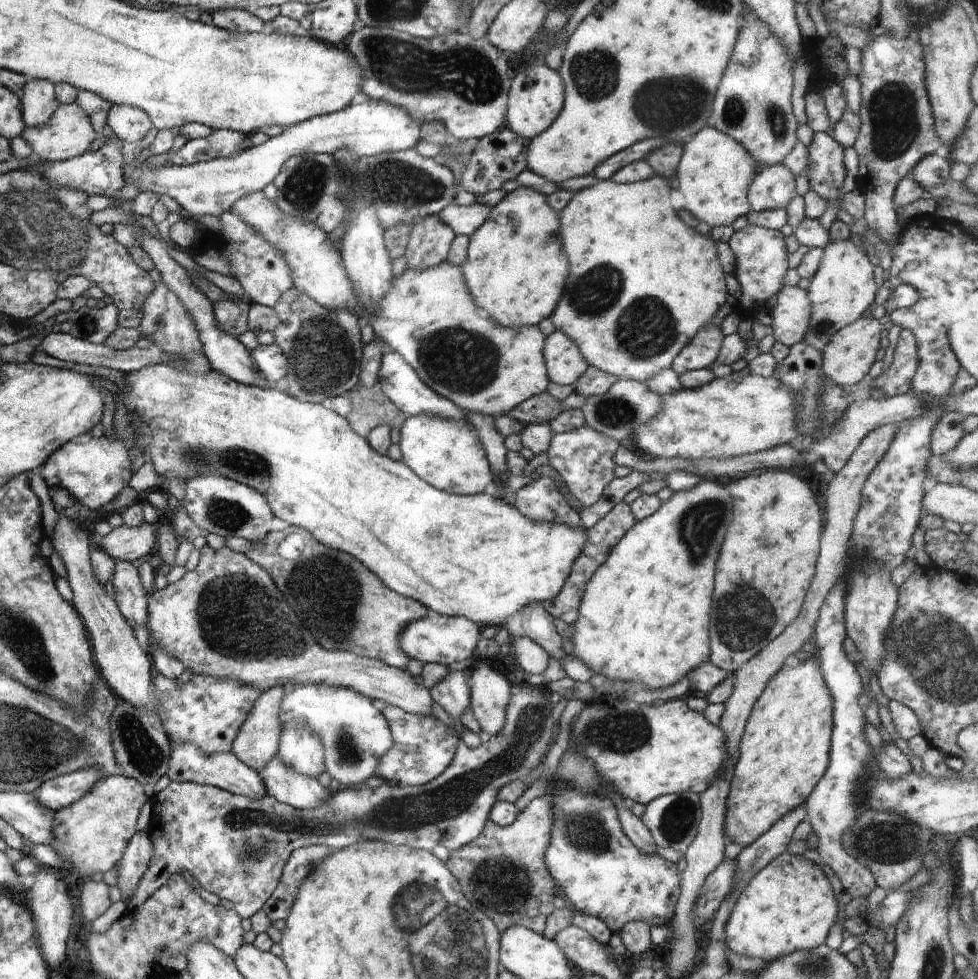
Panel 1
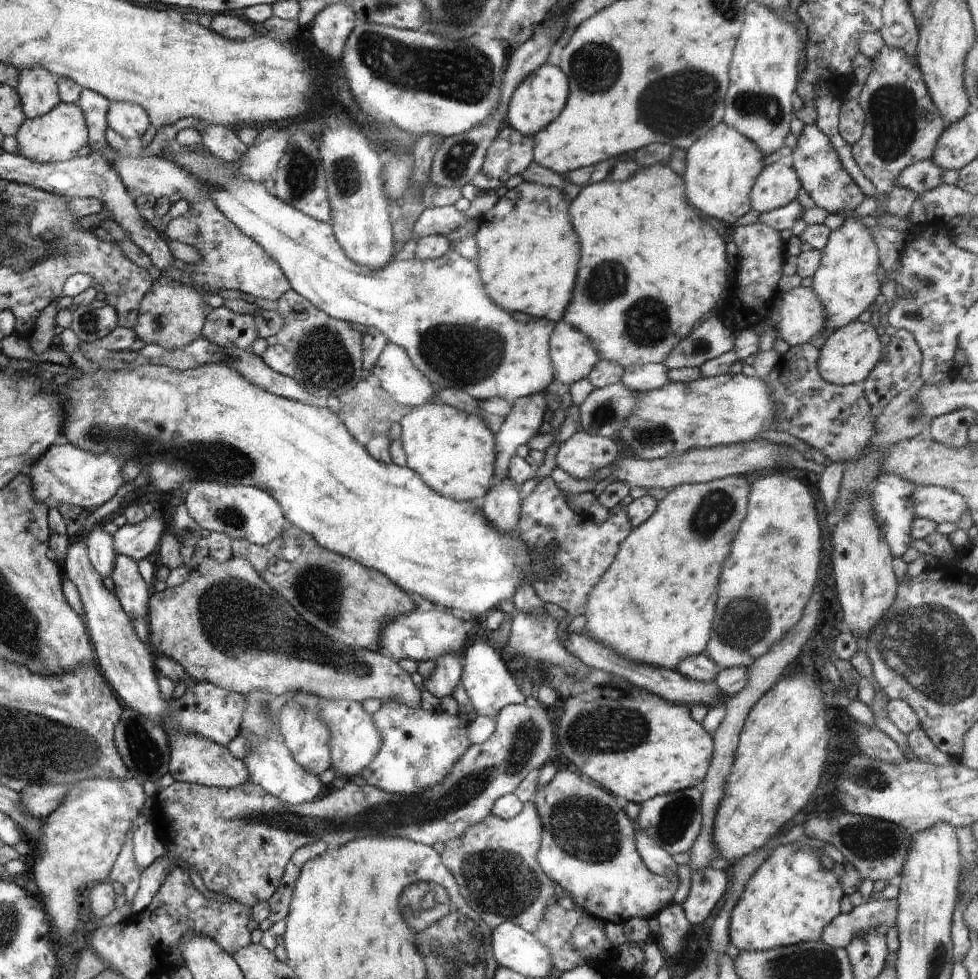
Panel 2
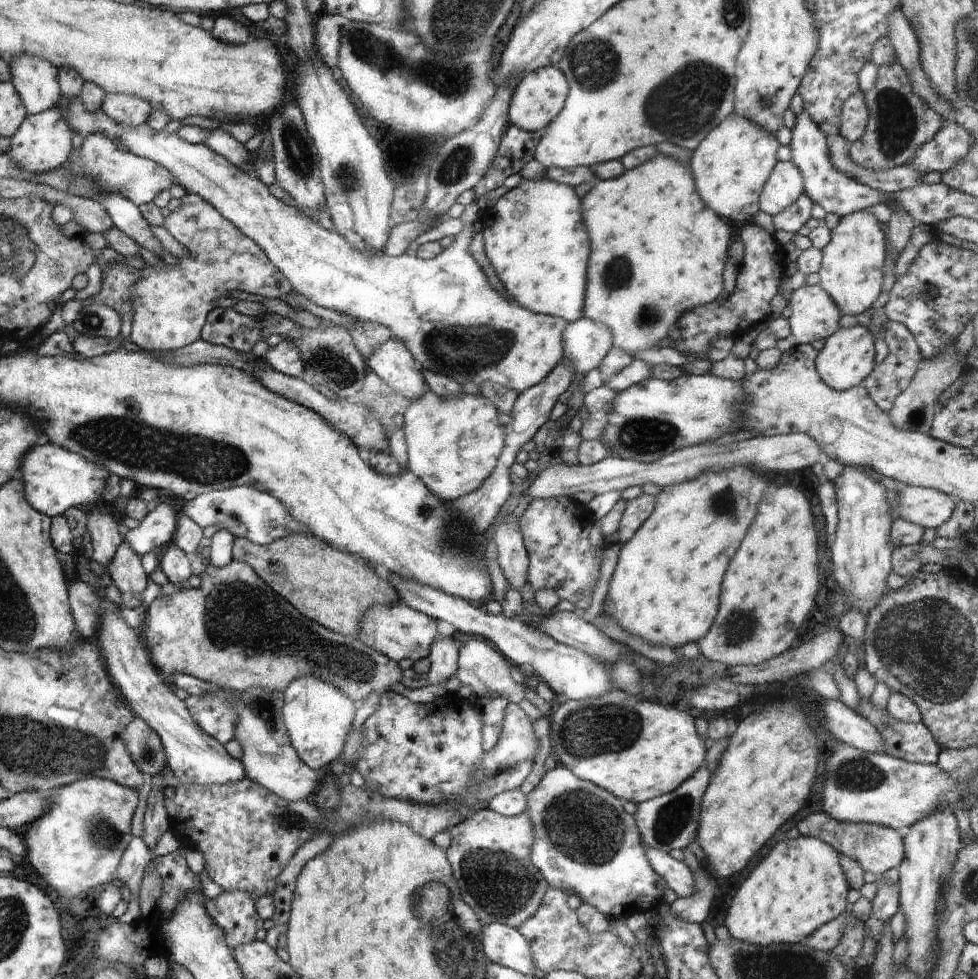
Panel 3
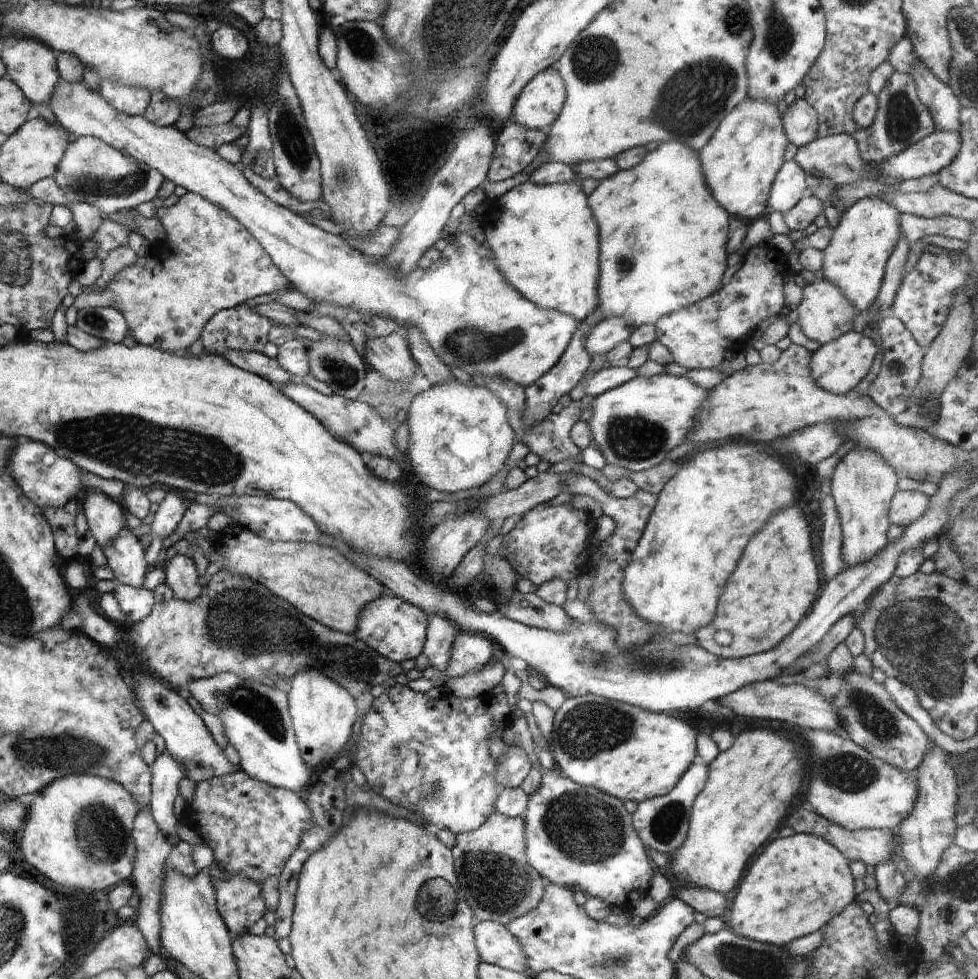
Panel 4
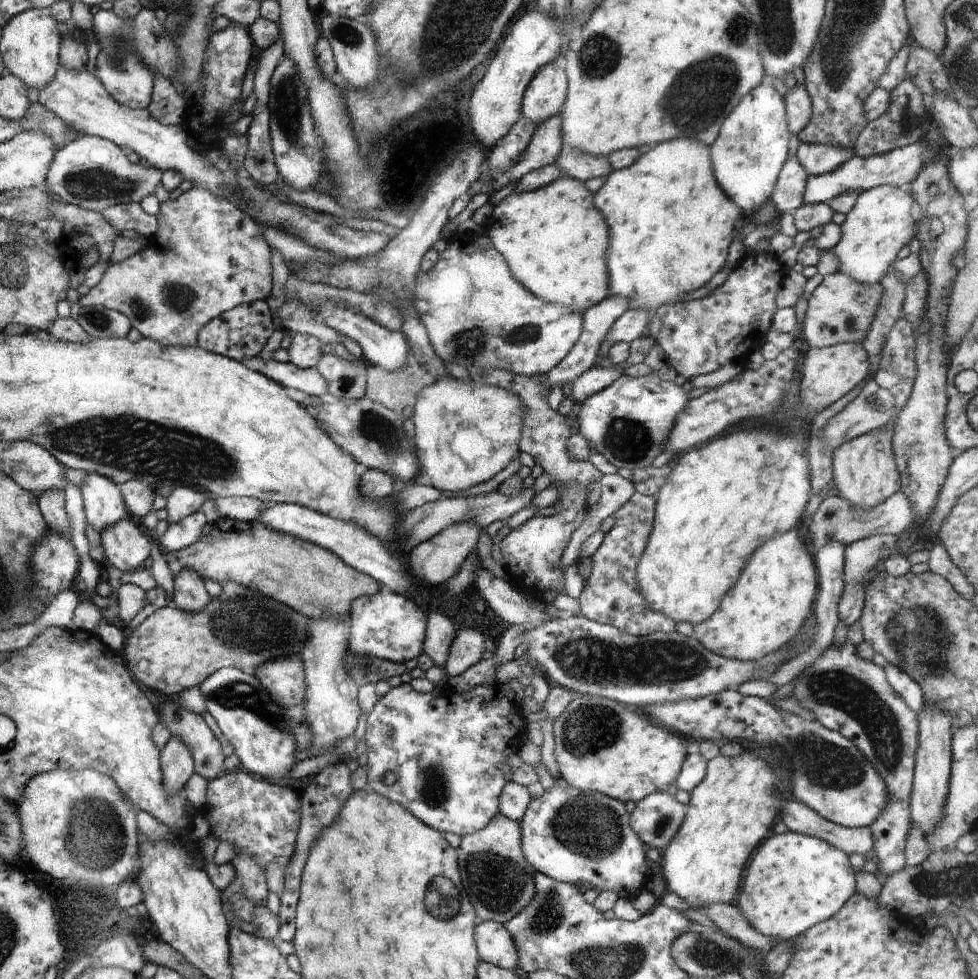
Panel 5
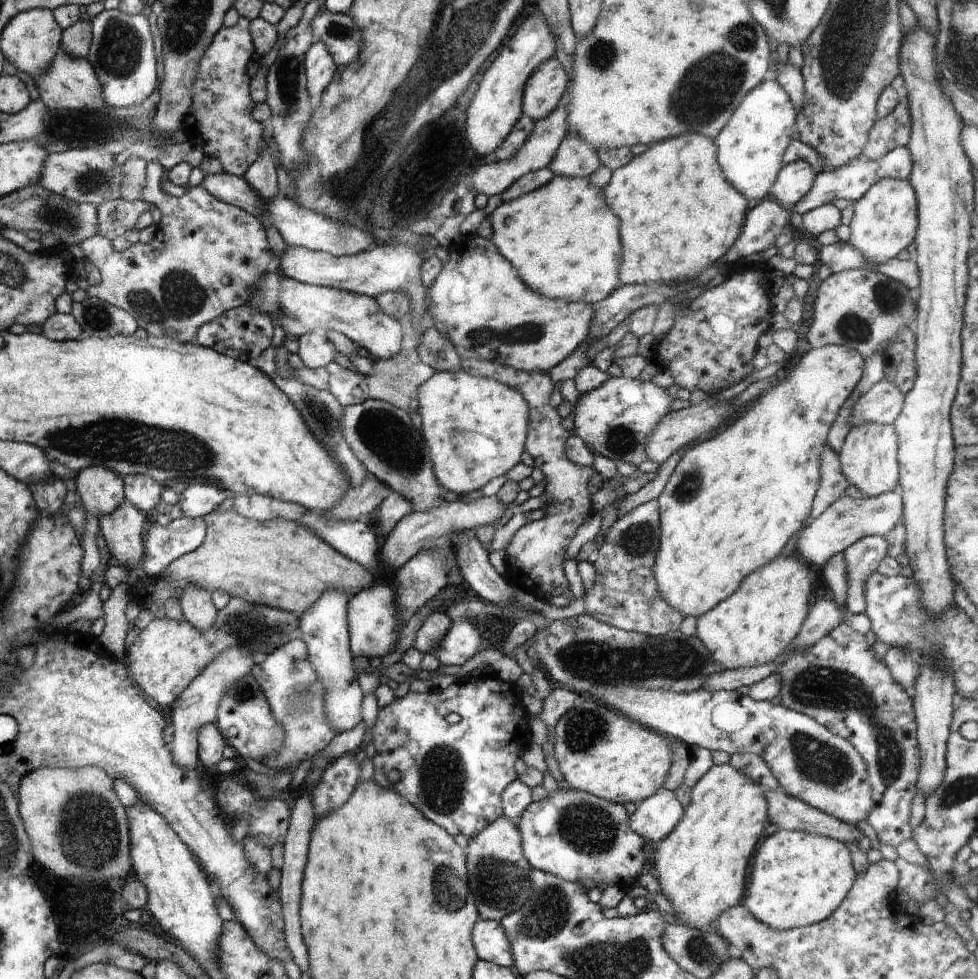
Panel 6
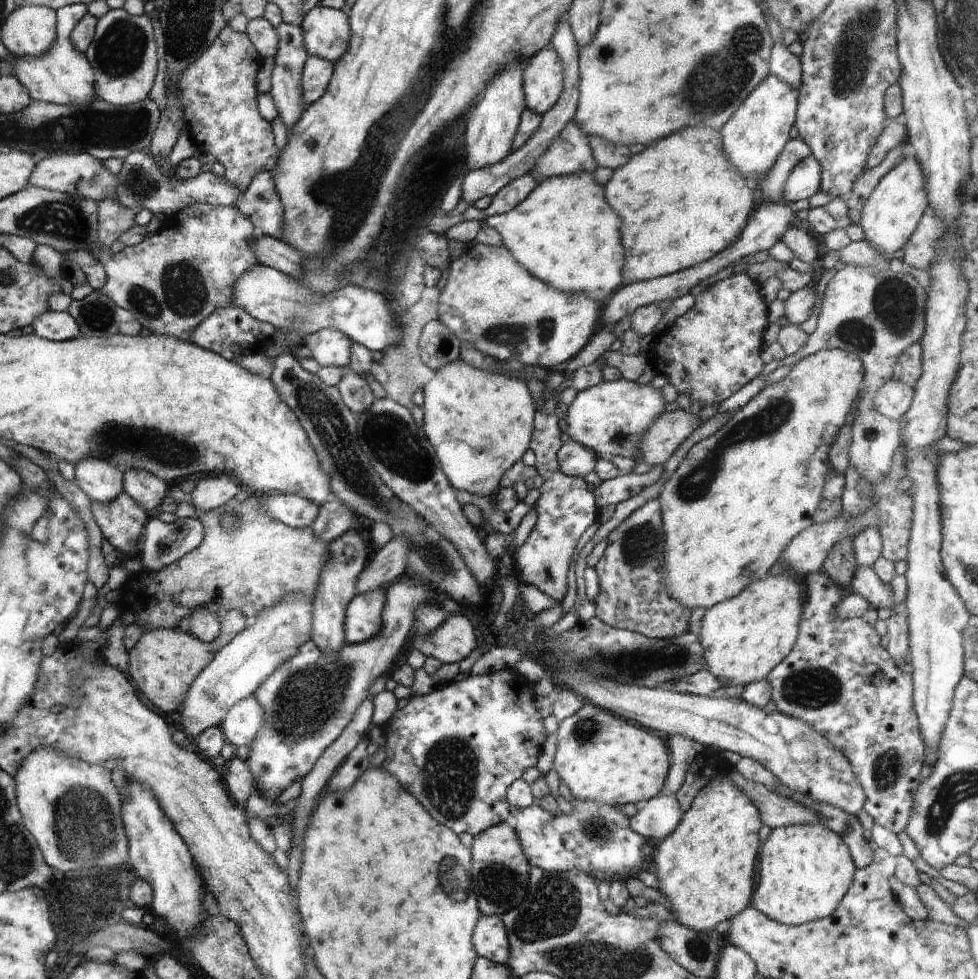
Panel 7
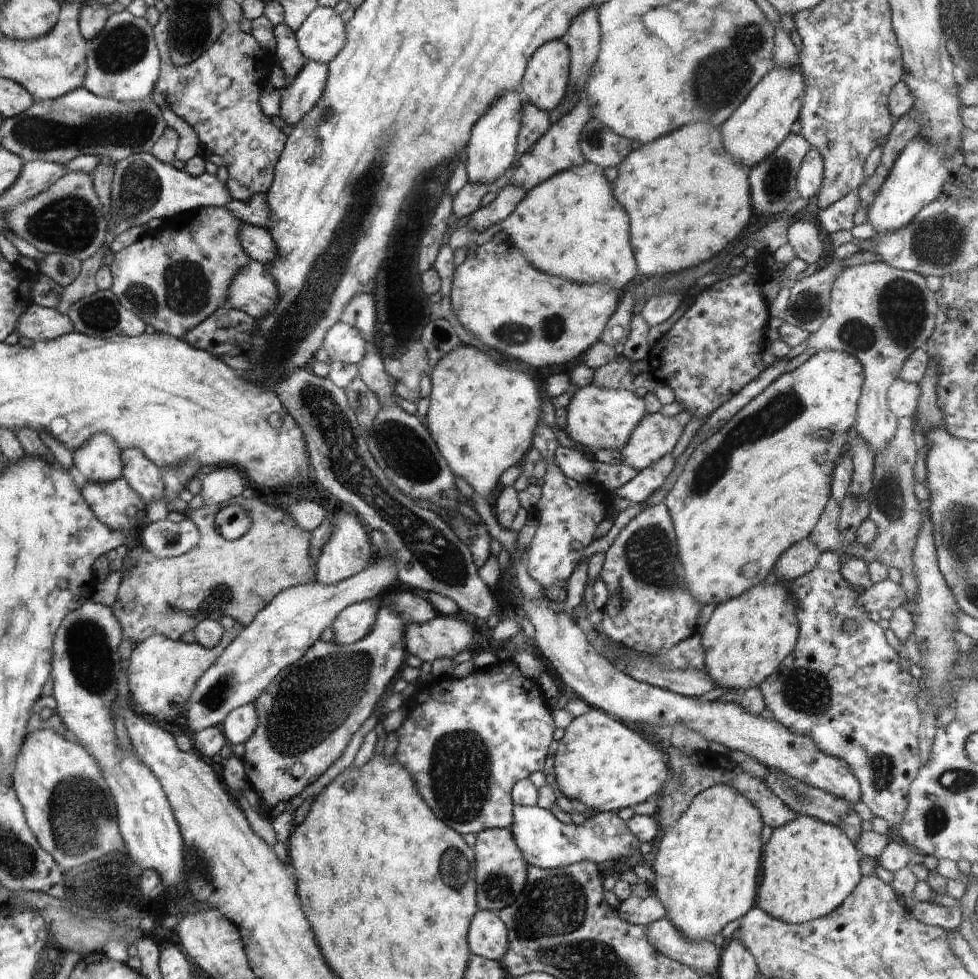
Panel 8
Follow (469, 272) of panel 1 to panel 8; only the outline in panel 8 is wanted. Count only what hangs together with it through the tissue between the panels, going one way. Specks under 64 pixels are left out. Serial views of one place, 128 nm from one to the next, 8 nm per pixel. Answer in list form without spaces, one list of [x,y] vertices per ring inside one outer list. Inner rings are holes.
[[[585,160],[584,164],[555,174],[529,190],[514,212],[499,224],[536,270],[578,284],[610,284],[614,290],[623,291],[640,275],[630,246],[630,220],[614,198],[612,185],[602,167]]]

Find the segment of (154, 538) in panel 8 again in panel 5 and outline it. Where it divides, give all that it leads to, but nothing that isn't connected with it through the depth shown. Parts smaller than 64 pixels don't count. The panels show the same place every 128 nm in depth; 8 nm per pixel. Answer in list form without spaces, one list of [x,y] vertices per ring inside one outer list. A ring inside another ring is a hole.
[[[202,510],[188,515],[180,522],[172,522],[160,537],[156,537],[157,544],[163,554],[178,552],[196,544],[202,538],[202,530],[207,520]]]

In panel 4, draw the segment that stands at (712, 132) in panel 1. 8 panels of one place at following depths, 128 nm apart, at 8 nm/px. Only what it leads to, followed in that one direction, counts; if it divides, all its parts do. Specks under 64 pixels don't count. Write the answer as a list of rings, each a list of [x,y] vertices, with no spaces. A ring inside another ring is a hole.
[[[748,96],[722,119],[698,156],[710,194],[729,216],[753,221],[767,215],[770,188],[784,164],[788,143],[776,103]]]

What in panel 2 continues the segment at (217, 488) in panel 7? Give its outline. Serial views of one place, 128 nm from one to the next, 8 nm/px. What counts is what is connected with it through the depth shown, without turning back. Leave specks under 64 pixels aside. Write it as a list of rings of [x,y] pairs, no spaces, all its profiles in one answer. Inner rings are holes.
[[[157,510],[138,524],[120,527],[113,535],[116,555],[124,554],[137,561],[146,558],[159,544],[165,527],[162,514]]]

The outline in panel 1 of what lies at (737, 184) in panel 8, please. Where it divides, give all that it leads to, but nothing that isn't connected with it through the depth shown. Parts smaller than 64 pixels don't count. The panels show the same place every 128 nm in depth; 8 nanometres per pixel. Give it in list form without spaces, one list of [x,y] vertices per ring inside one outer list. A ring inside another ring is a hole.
[[[653,172],[650,178],[633,183],[615,183],[611,178],[608,180],[599,180],[594,186],[580,189],[576,192],[574,198],[560,211],[560,236],[564,246],[564,254],[568,258],[568,276],[564,282],[562,296],[558,300],[556,310],[550,316],[555,330],[562,330],[568,338],[578,346],[584,360],[589,366],[594,366],[598,370],[608,372],[616,378],[624,378],[638,382],[648,382],[652,376],[656,376],[660,370],[666,370],[672,366],[674,358],[678,352],[702,330],[706,328],[716,312],[726,302],[726,281],[725,273],[718,261],[716,253],[716,242],[710,236],[707,230],[703,228],[694,229],[689,227],[678,216],[670,203],[669,180],[662,178],[660,174]]]

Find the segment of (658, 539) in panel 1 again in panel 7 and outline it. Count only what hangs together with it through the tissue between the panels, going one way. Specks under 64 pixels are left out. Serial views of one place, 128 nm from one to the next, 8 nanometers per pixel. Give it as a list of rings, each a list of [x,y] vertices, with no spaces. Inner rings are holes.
[[[825,349],[800,360],[790,374],[780,382],[764,387],[763,390],[740,408],[728,423],[713,436],[694,444],[686,458],[680,462],[672,477],[664,484],[657,500],[661,505],[663,530],[665,533],[665,584],[668,594],[680,604],[695,609],[696,607],[710,609],[716,603],[728,600],[740,594],[750,582],[764,580],[765,574],[781,559],[782,552],[802,530],[814,524],[813,515],[818,509],[822,496],[825,494],[823,485],[825,476],[830,470],[829,453],[836,434],[845,426],[846,416],[852,410],[852,404],[859,398],[864,388],[865,370],[859,355],[842,349]]]

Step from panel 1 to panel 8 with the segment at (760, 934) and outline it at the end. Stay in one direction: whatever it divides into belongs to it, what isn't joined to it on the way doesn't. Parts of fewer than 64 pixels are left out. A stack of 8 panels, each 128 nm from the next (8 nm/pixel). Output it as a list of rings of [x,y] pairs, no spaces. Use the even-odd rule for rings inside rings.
[[[806,814],[773,828],[768,844],[762,847],[764,876],[756,906],[782,922],[805,923],[830,914],[846,901],[861,880],[862,854],[856,846],[838,826]]]

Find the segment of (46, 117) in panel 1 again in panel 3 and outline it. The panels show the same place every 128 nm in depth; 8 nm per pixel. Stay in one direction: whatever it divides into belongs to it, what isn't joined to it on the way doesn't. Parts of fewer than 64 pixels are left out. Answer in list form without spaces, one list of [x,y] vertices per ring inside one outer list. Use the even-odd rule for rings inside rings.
[[[20,54],[9,64],[12,83],[19,90],[28,114],[42,113],[58,106],[62,97],[59,86],[59,69],[38,56]]]

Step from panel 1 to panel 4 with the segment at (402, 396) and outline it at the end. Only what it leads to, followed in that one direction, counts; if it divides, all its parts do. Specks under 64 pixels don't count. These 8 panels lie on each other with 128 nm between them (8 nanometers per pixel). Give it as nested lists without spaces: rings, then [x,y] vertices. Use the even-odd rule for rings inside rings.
[[[401,332],[368,340],[362,357],[369,368],[374,368],[390,380],[412,378],[417,368],[409,341]]]

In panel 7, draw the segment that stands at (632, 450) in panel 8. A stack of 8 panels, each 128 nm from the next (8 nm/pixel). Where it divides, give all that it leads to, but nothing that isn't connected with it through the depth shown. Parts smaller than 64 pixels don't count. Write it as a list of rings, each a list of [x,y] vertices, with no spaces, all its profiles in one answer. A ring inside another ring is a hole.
[[[682,409],[661,413],[644,436],[641,452],[649,465],[664,465],[703,420]]]

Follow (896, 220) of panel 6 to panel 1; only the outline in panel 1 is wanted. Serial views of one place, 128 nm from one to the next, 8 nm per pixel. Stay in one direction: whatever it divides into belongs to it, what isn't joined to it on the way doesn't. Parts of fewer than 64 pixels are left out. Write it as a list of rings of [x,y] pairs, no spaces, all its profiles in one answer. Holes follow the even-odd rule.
[[[849,238],[828,243],[816,274],[810,279],[807,298],[812,306],[810,328],[804,334],[803,341],[822,353],[830,338],[847,324],[858,320],[864,311],[874,303],[876,296],[874,266],[870,263],[866,251],[856,246]]]

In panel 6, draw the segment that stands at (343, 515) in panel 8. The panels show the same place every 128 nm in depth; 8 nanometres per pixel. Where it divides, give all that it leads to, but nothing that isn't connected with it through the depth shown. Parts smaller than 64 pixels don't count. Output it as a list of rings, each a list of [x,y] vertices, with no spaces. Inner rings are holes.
[[[338,588],[326,590],[312,604],[312,608],[308,612],[304,612],[299,618],[299,628],[302,630],[301,639],[306,644],[310,664],[326,688],[326,704],[324,704],[326,716],[339,732],[354,728],[363,720],[361,710],[363,696],[365,695],[357,679],[354,656],[349,646],[347,619],[349,600],[350,597]]]

